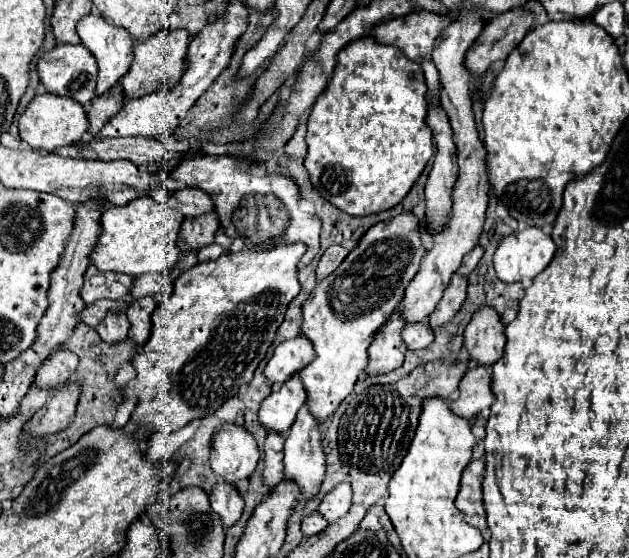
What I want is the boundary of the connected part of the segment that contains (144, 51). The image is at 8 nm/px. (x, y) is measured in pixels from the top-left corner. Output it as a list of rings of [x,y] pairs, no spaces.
[[[160,30],[146,42],[134,46],[134,62],[128,74],[120,78],[124,96],[128,100],[134,100],[158,90],[160,88],[158,80],[180,80],[180,74],[184,72],[184,58],[186,58],[188,42],[190,42],[190,34],[186,30]]]

